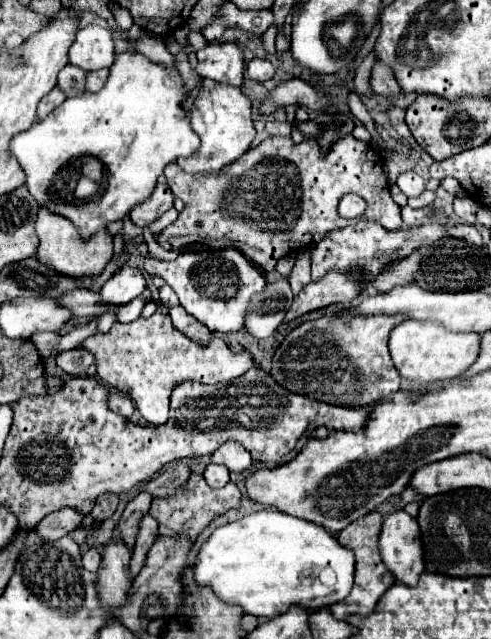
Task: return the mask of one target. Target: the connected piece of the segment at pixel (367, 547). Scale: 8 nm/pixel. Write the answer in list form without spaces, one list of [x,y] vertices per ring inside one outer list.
[[[367,513],[365,517],[361,519],[355,519],[351,525],[347,525],[343,529],[343,533],[337,535],[337,541],[353,551],[355,555],[355,583],[353,583],[353,589],[351,593],[343,599],[343,601],[337,601],[333,605],[329,605],[329,611],[333,613],[335,619],[347,619],[351,615],[369,615],[373,613],[379,597],[389,589],[389,585],[395,581],[391,577],[391,573],[387,573],[385,565],[381,563],[381,557],[379,557],[379,549],[377,549],[377,539],[379,539],[379,525],[383,523],[383,517],[379,513]]]

